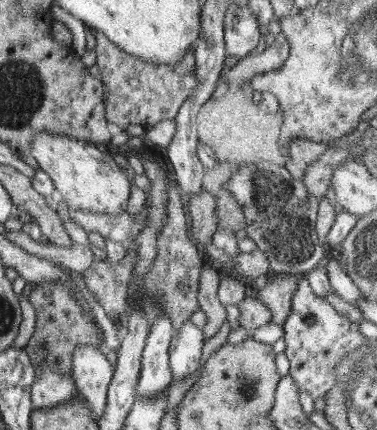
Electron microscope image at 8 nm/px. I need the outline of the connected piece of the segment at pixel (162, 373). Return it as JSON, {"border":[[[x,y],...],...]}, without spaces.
{"border":[[[159,314],[153,319],[142,353],[137,398],[154,398],[169,387],[172,371],[168,349],[174,334],[174,325],[169,316]]]}

